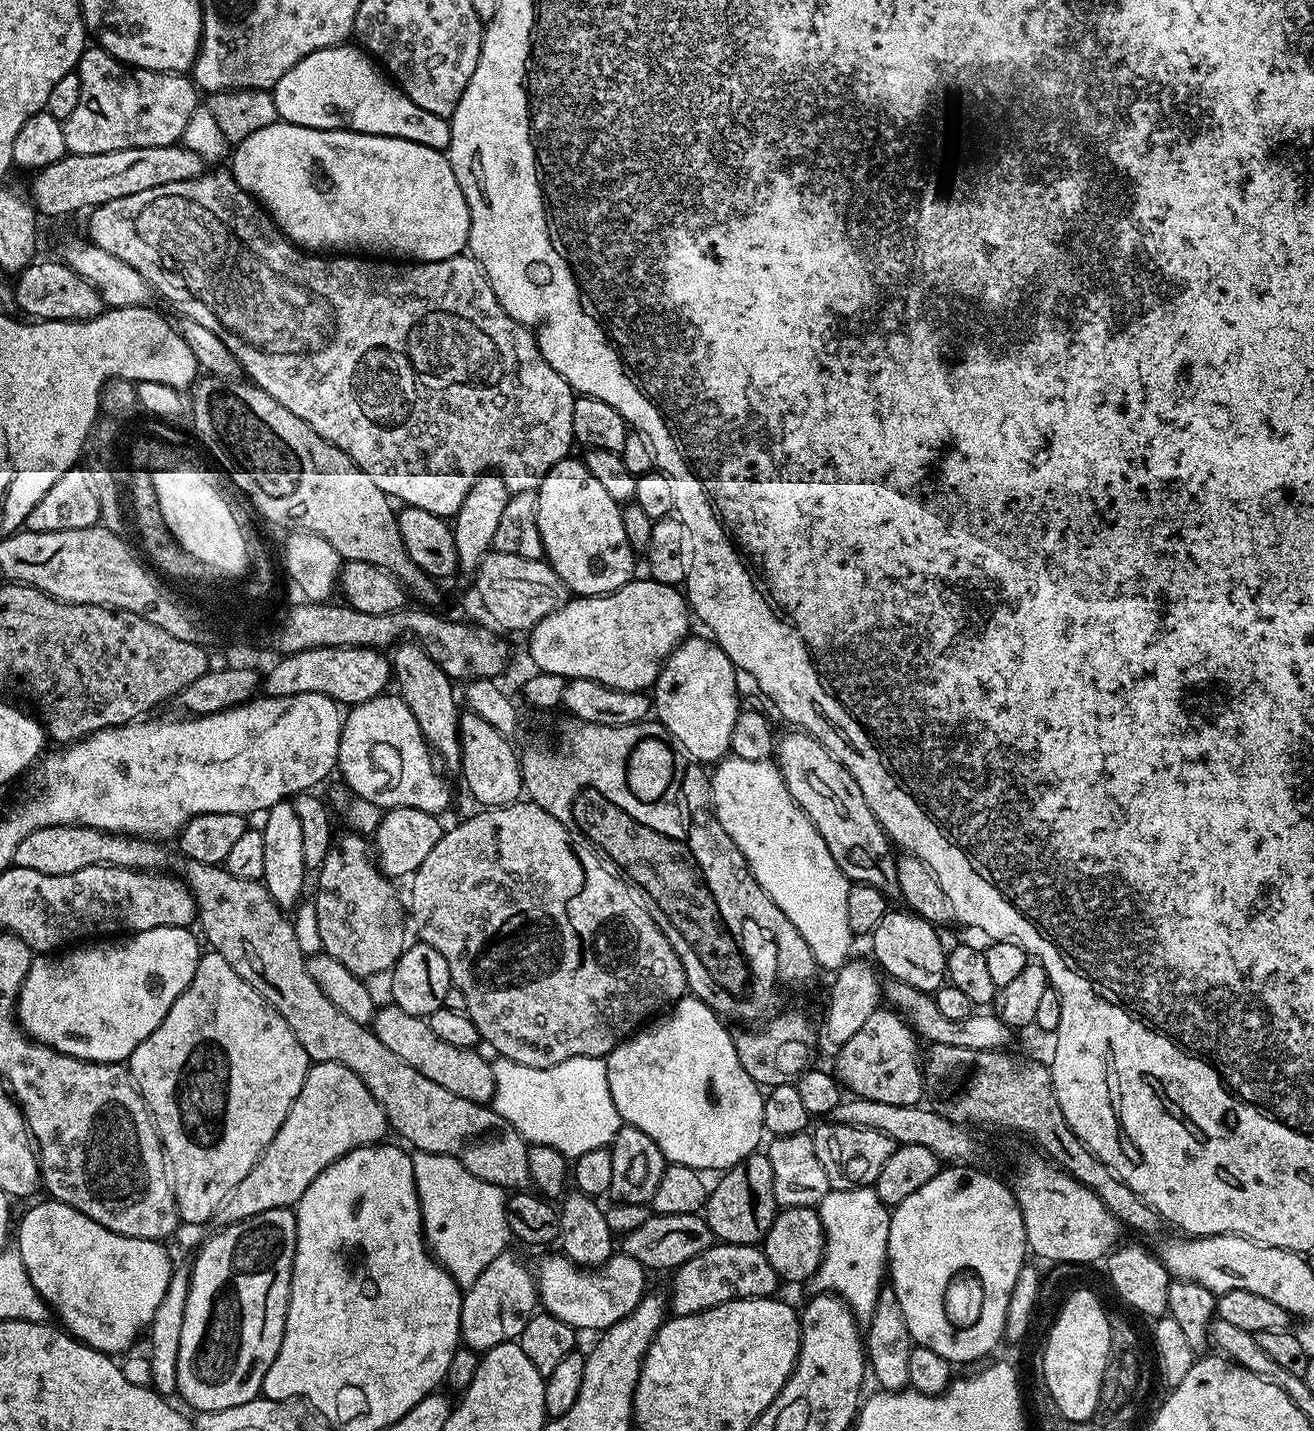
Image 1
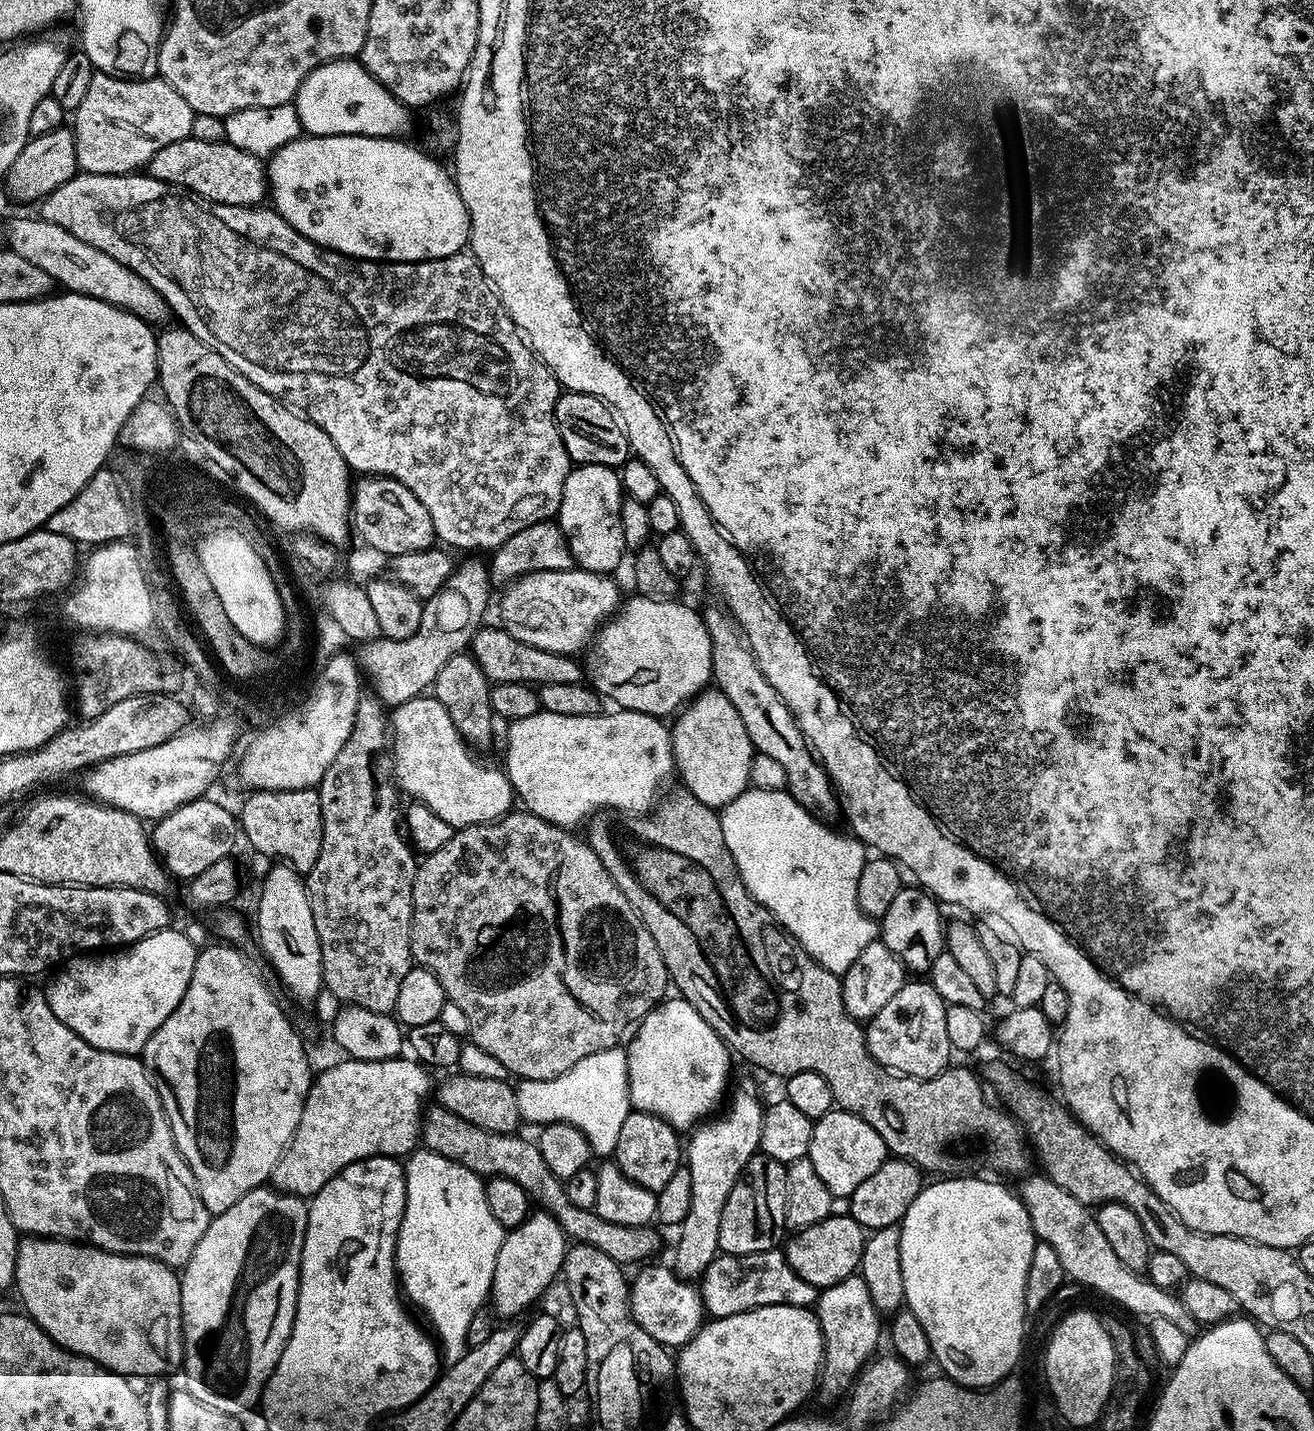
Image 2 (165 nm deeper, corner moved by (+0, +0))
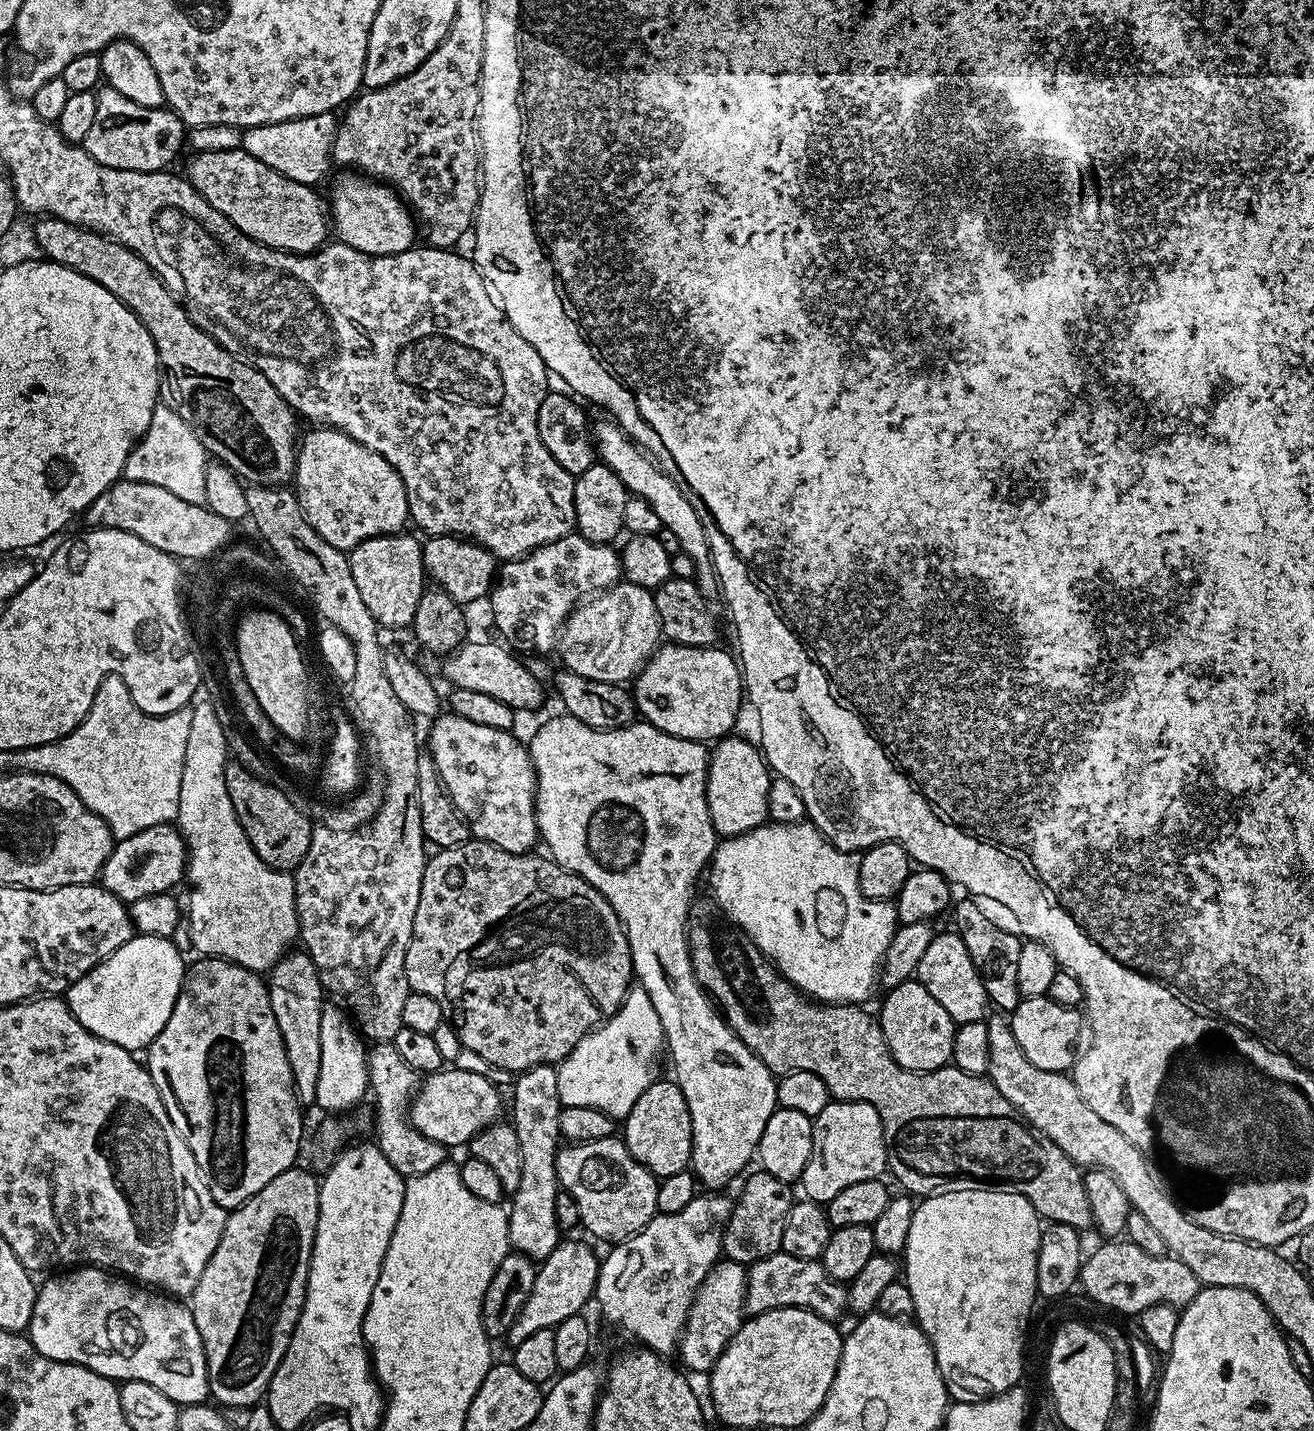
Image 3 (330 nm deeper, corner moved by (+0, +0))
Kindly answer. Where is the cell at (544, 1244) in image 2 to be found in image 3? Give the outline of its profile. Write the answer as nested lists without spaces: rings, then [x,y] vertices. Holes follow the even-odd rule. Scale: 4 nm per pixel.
[[[539,1064],[519,1073],[515,1080],[511,1085],[510,1123],[514,1134],[518,1134],[518,1146],[522,1146],[522,1179],[518,1182],[518,1190],[510,1196],[508,1242],[515,1251],[543,1262],[562,1239],[558,1218],[554,1218],[554,1198],[562,1191],[556,1177],[556,1153],[562,1144],[558,1074],[553,1065]]]

